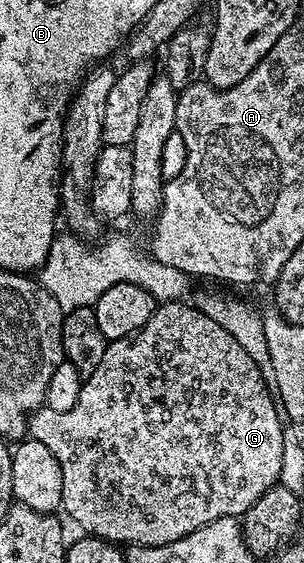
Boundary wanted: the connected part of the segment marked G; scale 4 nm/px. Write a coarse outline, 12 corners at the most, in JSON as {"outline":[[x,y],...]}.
{"outline":[[181,300],[31,415],[85,535],[169,546],[281,481],[277,399]]}

